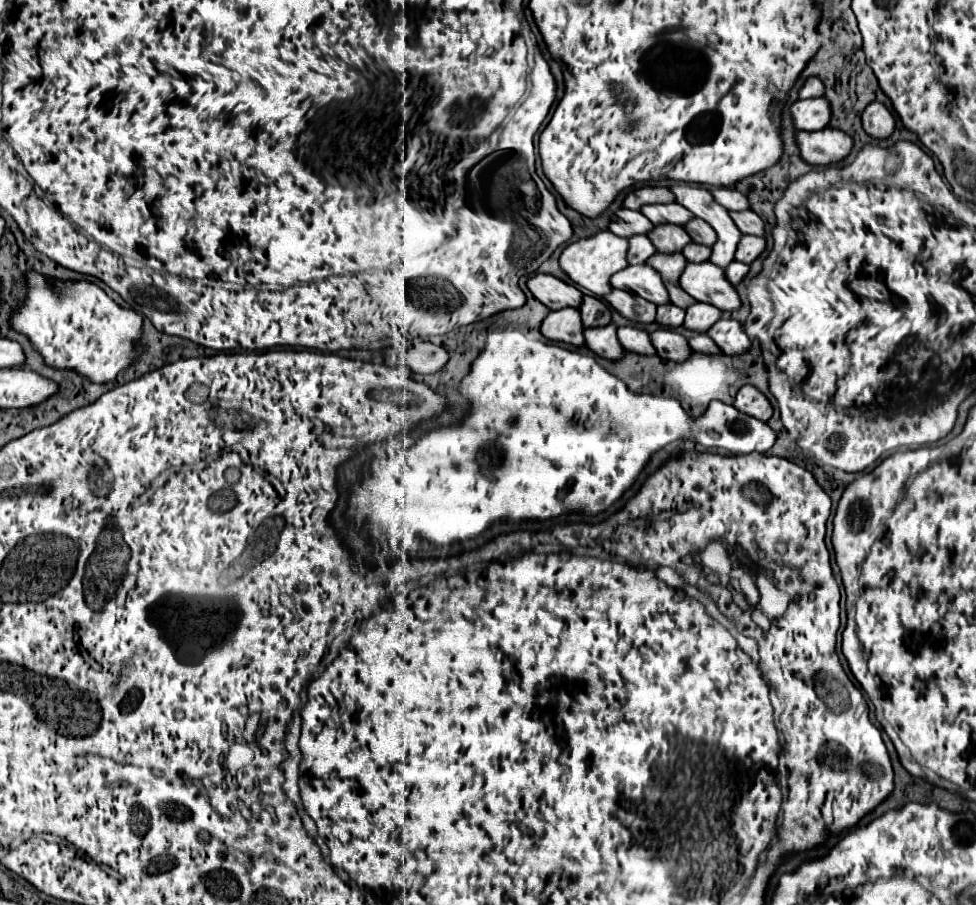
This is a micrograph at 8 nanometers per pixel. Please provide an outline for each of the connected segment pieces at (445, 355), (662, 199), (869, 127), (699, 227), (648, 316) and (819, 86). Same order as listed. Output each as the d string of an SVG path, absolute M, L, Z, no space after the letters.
M415 342L409 352L399 352L415 374L435 374L449 362L449 352L431 342Z
M645 186L639 188L635 192L629 194L629 198L625 200L627 208L639 210L645 204L671 204L675 202L675 194L669 188L661 188L661 186Z
M873 102L865 108L863 116L863 128L869 136L877 138L877 140L885 140L893 134L895 130L895 118L891 116L891 112L881 104L881 102Z
M693 218L691 222L685 224L685 230L691 236L691 240L697 242L697 244L703 244L703 246L709 246L709 248L715 244L715 232L705 220Z
M613 290L605 300L609 302L611 308L615 308L617 312L621 312L625 318L629 318L633 322L645 322L645 324L655 322L657 304L635 296L633 292Z
M809 78L799 90L799 98L819 98L825 94L825 86L819 78Z

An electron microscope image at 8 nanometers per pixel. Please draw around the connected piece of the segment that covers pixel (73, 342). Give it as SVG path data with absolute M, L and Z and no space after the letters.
M37 272L29 278L29 298L11 316L11 326L29 336L33 346L43 354L45 362L53 368L71 368L85 374L91 382L103 384L131 366L143 352L137 346L141 338L141 316L133 310L117 306L101 288L91 282L59 284L51 282Z

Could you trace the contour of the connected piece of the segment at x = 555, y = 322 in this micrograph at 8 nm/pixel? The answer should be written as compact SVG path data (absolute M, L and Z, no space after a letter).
M565 308L565 310L555 310L547 314L541 326L541 334L547 340L553 342L565 342L571 346L583 346L583 322L577 312L577 308Z

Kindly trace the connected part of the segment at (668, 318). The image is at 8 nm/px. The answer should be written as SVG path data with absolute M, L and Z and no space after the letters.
M673 304L659 306L659 316L657 316L659 324L663 324L667 328L677 328L677 326L683 326L683 318L685 318L685 310L683 308L673 306Z

